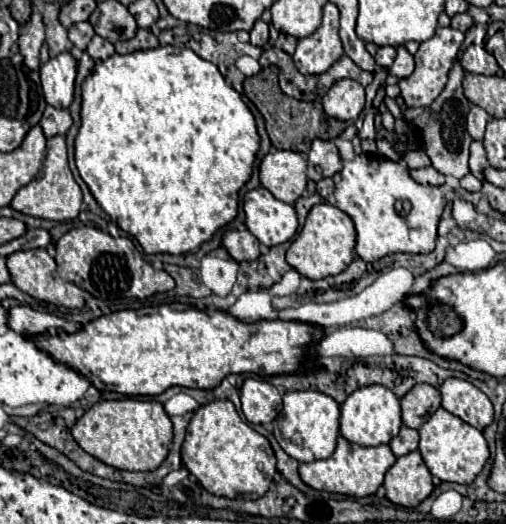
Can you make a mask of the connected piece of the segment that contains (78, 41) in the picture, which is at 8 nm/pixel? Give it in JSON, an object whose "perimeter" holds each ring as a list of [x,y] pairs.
{"perimeter":[[[78,22],[76,26],[70,26],[68,28],[68,38],[80,50],[86,50],[88,42],[92,40],[92,36],[94,36],[94,30],[92,30],[92,24],[90,22]]]}

